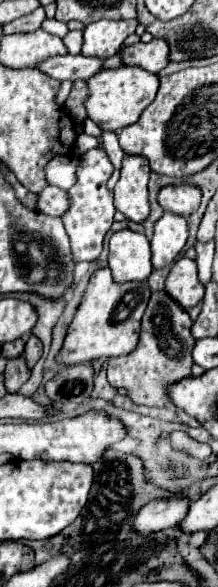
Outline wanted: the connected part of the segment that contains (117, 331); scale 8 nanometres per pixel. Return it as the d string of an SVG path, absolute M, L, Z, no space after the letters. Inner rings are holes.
M100 268L92 274L84 300L68 328L64 346L58 360L64 364L88 364L96 358L114 358L130 354L140 336L140 320L146 310L152 290L148 282L124 282L118 284L108 268Z

